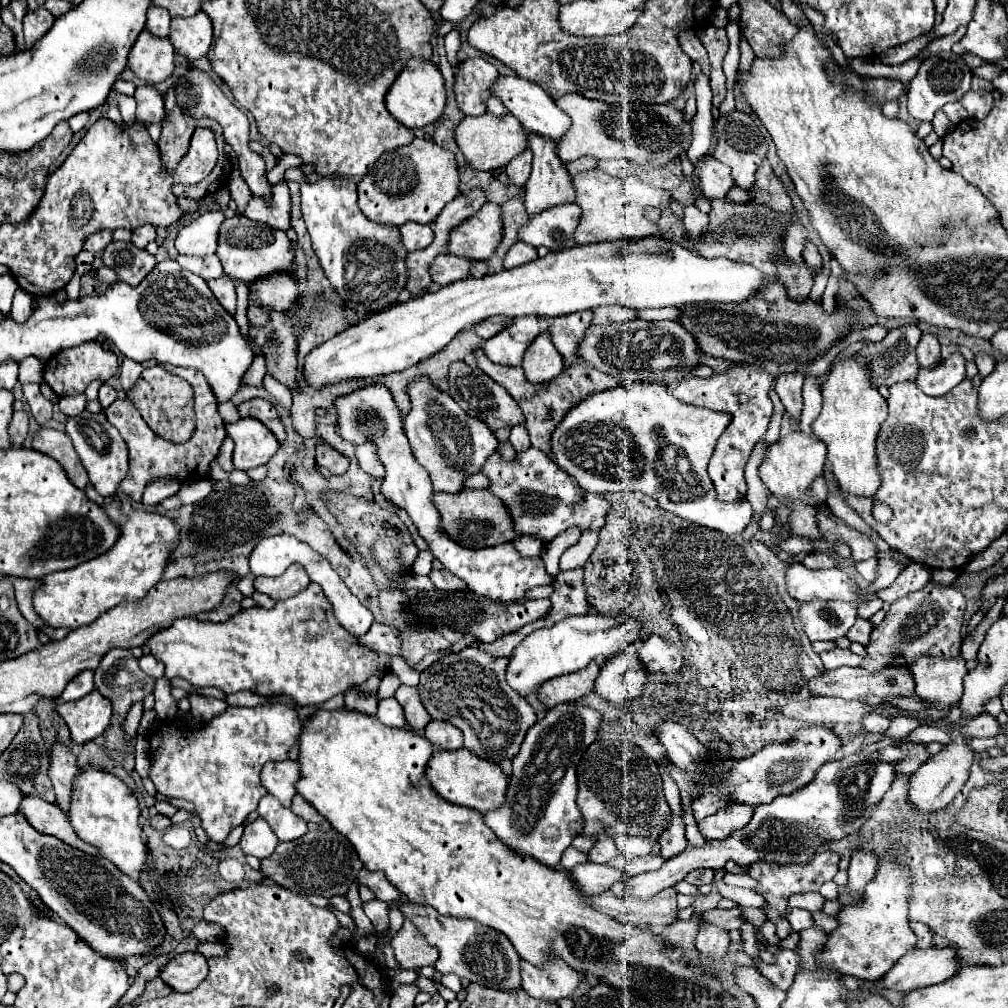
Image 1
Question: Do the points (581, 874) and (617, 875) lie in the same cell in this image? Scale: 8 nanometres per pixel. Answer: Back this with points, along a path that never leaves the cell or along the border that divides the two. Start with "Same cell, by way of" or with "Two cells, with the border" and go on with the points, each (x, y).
Same cell, by way of (599, 872)

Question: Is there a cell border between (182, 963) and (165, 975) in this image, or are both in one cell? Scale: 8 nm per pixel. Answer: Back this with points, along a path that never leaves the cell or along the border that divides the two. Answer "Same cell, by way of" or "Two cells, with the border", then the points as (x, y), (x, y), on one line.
Same cell, by way of (187, 972)

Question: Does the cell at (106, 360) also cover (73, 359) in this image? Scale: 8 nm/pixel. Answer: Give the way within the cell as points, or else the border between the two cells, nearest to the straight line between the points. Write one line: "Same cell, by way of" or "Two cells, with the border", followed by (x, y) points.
Same cell, by way of (89, 368)

